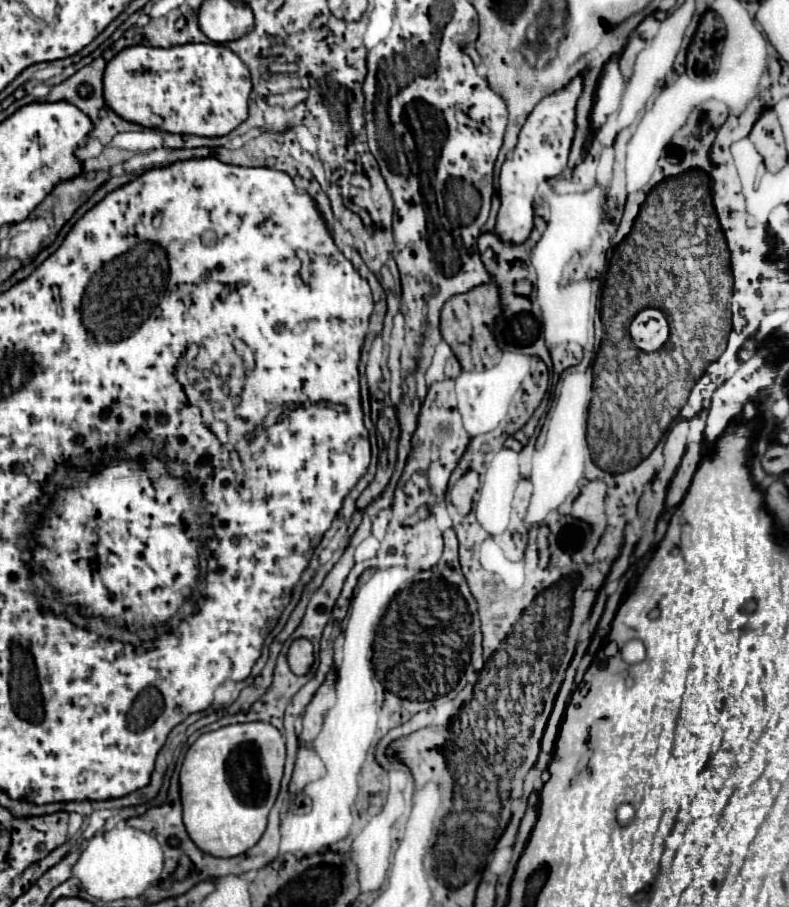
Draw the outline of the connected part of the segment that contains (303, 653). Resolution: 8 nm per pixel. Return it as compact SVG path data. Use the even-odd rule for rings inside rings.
M304 638L300 640L294 640L290 650L288 650L288 664L290 664L290 670L296 674L296 676L304 676L310 672L312 664L314 664L314 652L312 652L312 644Z

